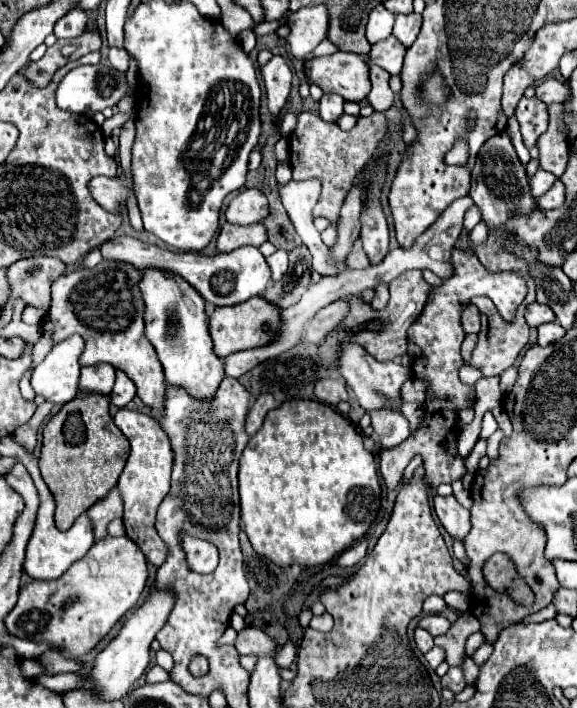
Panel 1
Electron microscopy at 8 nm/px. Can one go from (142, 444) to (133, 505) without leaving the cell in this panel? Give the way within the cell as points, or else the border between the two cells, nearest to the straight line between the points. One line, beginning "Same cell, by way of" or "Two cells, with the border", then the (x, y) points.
Same cell, by way of (141, 474)

